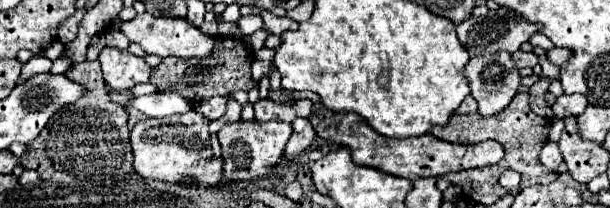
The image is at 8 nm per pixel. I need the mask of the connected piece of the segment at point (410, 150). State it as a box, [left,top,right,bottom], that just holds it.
[311,107,503,181]

